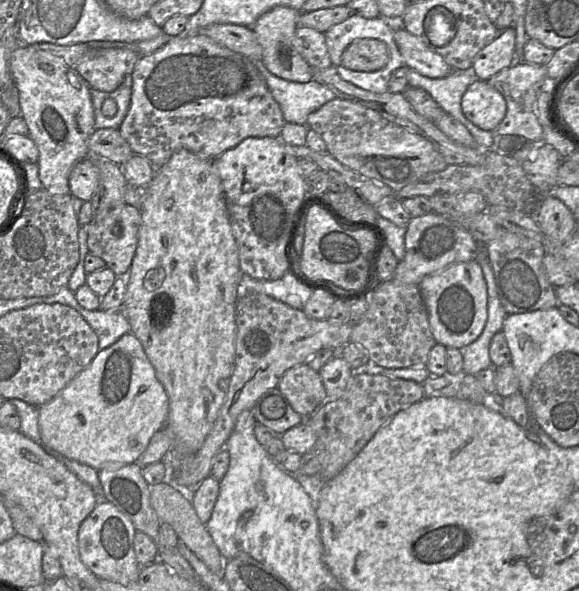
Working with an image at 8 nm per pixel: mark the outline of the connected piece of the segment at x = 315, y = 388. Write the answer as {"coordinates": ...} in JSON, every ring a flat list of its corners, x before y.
{"coordinates":[[306,363,285,371,277,387,293,410,302,417,314,413,327,400,319,373]]}

